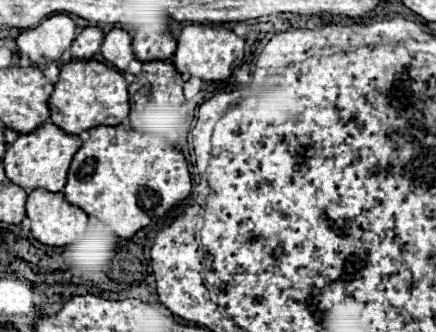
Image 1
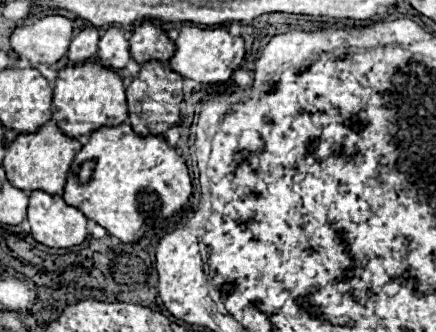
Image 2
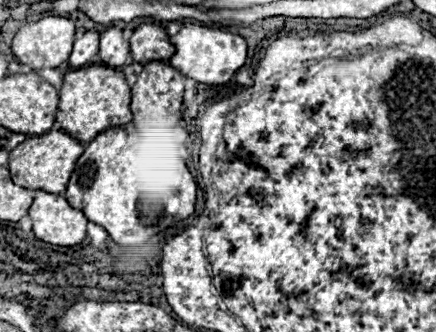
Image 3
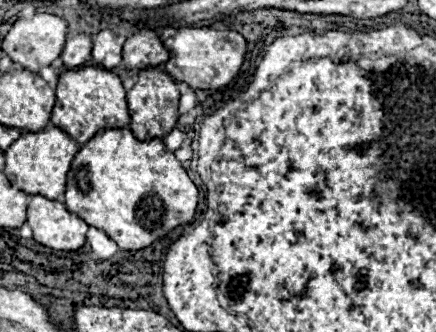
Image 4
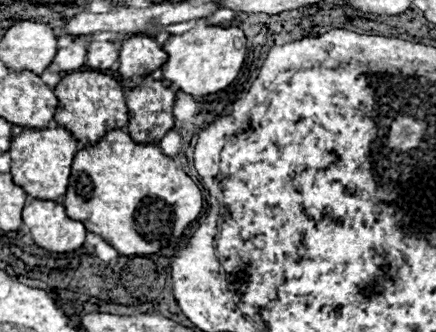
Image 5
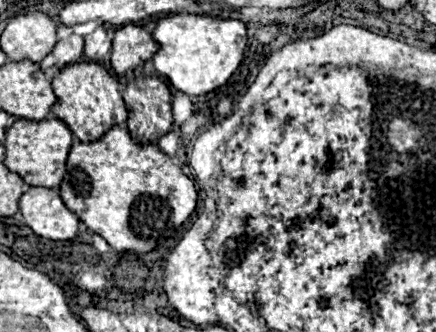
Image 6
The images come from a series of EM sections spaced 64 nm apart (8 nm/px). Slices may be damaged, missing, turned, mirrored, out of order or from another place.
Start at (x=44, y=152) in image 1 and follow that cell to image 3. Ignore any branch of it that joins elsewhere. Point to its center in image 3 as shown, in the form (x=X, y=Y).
(x=42, y=163)

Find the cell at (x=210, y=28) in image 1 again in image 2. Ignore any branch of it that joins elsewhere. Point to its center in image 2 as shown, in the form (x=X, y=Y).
(x=206, y=55)

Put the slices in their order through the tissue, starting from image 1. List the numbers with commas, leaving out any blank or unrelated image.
1, 2, 3, 4, 5, 6

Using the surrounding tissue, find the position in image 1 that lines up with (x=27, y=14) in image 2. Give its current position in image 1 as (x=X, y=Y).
(x=27, y=14)

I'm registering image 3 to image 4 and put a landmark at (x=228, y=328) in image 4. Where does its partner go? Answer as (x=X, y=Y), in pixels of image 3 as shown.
(x=225, y=326)

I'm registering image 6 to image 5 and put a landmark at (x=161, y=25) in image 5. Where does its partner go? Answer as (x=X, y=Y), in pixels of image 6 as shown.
(x=153, y=11)

